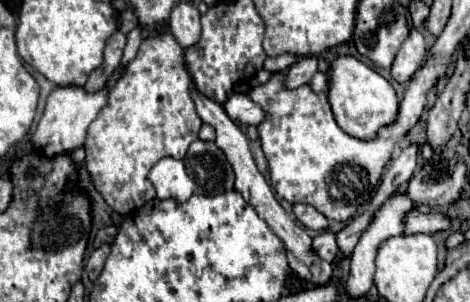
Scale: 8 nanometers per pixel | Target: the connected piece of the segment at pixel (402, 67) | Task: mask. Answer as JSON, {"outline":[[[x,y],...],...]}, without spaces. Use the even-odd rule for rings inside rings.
{"outline":[[[413,28],[409,32],[409,38],[403,42],[403,46],[399,48],[399,52],[397,52],[395,60],[393,60],[391,76],[397,82],[407,82],[417,72],[417,68],[423,64],[423,60],[425,60],[425,40]]]}

